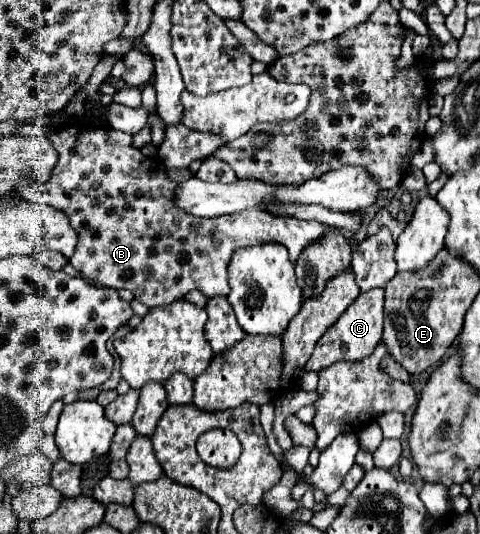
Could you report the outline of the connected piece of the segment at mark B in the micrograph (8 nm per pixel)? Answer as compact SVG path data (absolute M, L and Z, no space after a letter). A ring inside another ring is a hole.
M53 129L49 135L51 145L57 149L59 161L51 171L47 183L41 185L41 193L29 193L31 181L27 177L17 179L19 195L27 201L47 203L55 209L65 211L71 221L71 227L77 231L79 241L69 263L83 273L85 279L95 285L113 287L113 289L129 289L135 299L147 307L159 307L177 297L183 297L191 289L199 289L207 297L227 295L227 265L233 249L277 241L289 249L289 259L295 263L301 249L311 241L325 235L327 227L317 221L301 221L295 217L273 215L265 209L245 209L233 215L221 217L197 217L185 213L175 205L175 189L177 183L169 179L165 165L157 157L145 157L137 147L133 147L133 137L121 133L117 129Z

